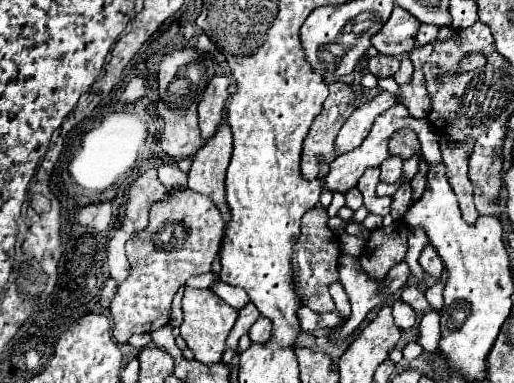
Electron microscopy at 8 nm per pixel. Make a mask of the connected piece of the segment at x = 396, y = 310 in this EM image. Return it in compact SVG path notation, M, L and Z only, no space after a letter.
M395 300L393 302L393 318L395 318L395 324L399 326L399 328L411 328L415 322L417 322L417 318L415 318L415 312L405 304L405 302L401 302L401 300Z

